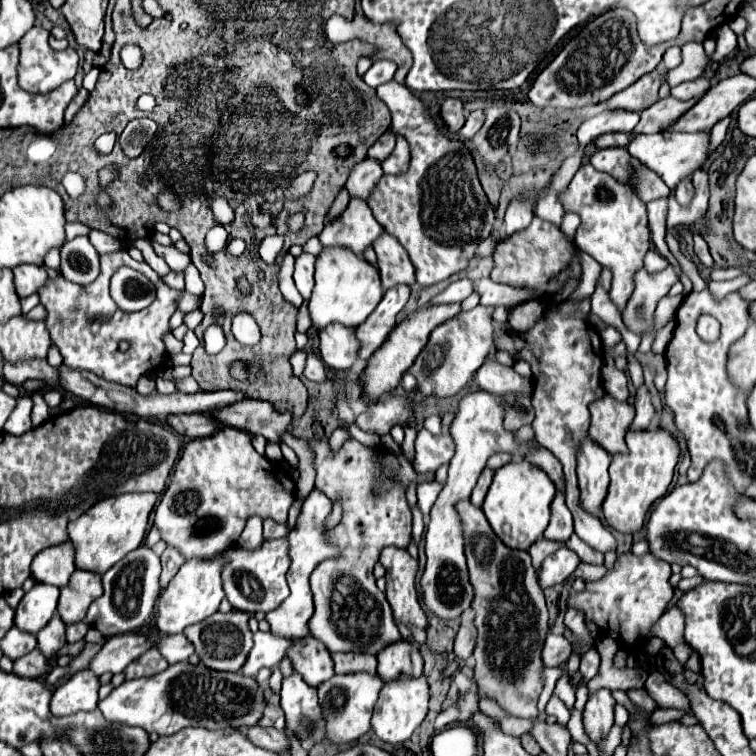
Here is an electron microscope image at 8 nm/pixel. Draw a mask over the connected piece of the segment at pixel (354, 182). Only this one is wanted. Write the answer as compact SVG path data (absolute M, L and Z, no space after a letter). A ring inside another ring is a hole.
M365 158L361 164L357 164L351 170L351 176L349 176L345 188L347 188L347 192L349 192L351 198L369 200L369 196L373 194L373 188L381 180L381 176L383 176L381 164L377 160Z

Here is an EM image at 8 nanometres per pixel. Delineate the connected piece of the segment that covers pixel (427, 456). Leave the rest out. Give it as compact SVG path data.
M443 426L441 436L433 436L427 430L421 430L415 440L413 468L419 476L431 474L439 466L447 464L453 458L453 452L455 452L455 444L449 436L449 426Z

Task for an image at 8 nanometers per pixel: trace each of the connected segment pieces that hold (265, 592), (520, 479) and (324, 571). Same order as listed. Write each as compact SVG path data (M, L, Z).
M275 538L275 540L265 540L261 548L255 548L253 552L241 546L229 546L225 552L221 552L227 558L227 564L221 572L223 590L225 590L225 598L231 602L235 610L249 614L271 612L289 596L289 586L285 578L289 570L287 550L289 550L287 538Z
M511 460L509 464L495 470L493 482L487 490L483 512L493 528L493 532L509 548L527 550L549 524L549 504L555 496L555 486L541 468L533 466L527 460Z
M325 440L311 442L311 448L317 456L315 488L331 500L341 500L343 518L329 532L329 540L341 548L341 556L321 562L311 576L315 614L309 620L309 628L317 640L325 642L331 654L361 652L377 656L383 648L401 640L391 606L375 584L373 566L385 546L407 548L411 544L411 510L405 500L405 488L381 480L381 486L373 492L377 476L381 474L377 464L381 452L367 448L357 440L347 440L335 454L329 452Z

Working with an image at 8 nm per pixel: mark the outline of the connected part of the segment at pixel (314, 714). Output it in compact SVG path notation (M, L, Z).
M293 672L283 678L281 708L287 718L287 728L293 730L301 742L321 742L325 736L325 722L317 702L317 690L305 684L303 676Z

